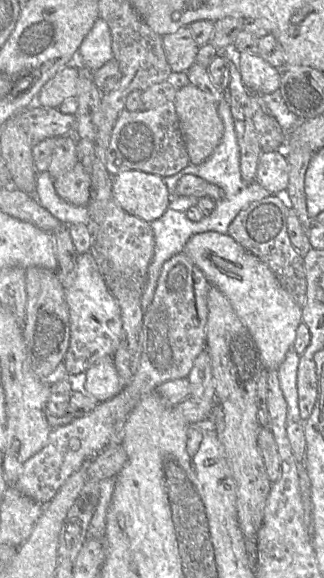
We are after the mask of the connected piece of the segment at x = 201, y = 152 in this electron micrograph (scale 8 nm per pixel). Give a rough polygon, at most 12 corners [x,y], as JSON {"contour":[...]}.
{"contour":[[189,83],[174,104],[190,163],[223,137],[211,94]]}

